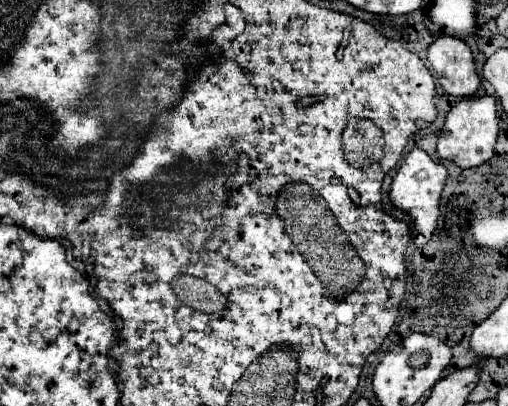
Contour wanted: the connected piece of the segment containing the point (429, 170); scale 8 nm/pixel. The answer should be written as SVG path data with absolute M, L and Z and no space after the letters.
M414 148L404 158L400 170L396 172L396 176L392 180L390 200L396 208L410 214L414 228L416 228L416 236L414 236L416 248L422 248L432 238L432 234L436 230L436 220L438 220L438 214L440 214L440 196L442 196L446 178L448 178L448 170L442 164L434 162L424 150Z

